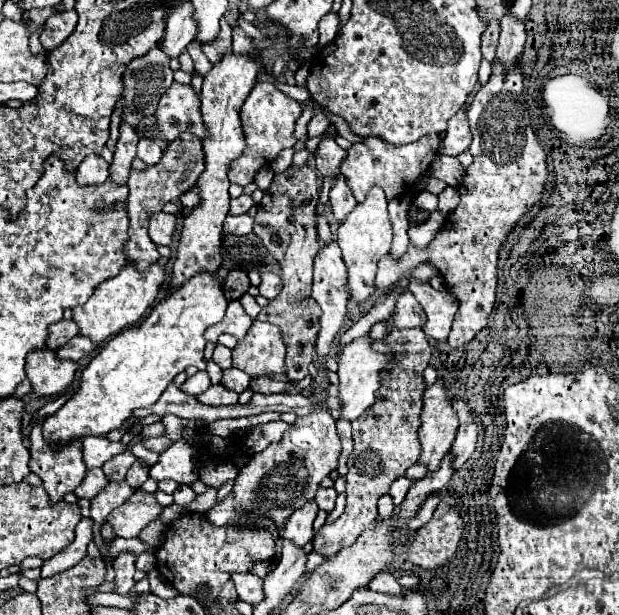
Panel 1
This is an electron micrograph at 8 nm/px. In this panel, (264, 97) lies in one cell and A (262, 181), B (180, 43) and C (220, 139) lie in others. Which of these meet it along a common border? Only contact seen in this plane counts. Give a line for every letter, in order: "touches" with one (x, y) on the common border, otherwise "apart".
A: touches (259, 170)
B: apart
C: touches (242, 132)

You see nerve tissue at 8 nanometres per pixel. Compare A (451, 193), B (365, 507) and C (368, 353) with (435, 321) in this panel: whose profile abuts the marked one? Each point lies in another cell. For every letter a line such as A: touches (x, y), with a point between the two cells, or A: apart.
A: apart
B: touches (426, 334)
C: apart

